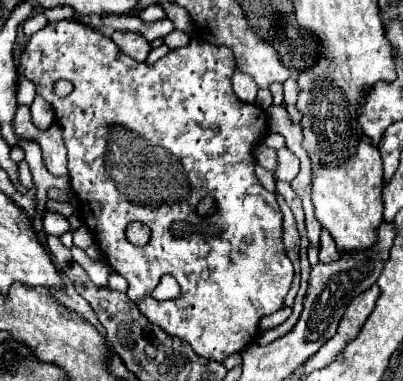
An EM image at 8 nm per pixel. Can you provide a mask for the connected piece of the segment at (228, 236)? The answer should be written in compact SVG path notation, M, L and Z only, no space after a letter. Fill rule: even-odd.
M59 21L59 23L49 23L45 29L37 31L31 39L27 49L21 55L19 61L19 75L31 79L35 83L37 95L41 95L55 111L55 121L57 125L63 129L63 139L65 139L65 147L67 147L67 169L69 169L69 179L71 179L71 191L77 195L79 199L79 211L83 217L83 223L95 233L99 249L107 261L107 265L111 265L111 269L119 275L123 275L129 283L129 291L127 295L137 303L139 311L151 319L151 323L159 325L163 331L167 331L171 337L179 337L183 341L187 341L193 351L205 359L213 359L213 361L223 361L225 357L243 351L249 343L253 343L253 339L257 337L259 331L259 321L265 315L271 315L275 311L279 311L283 307L283 301L289 293L291 281L293 281L293 263L289 261L287 253L285 253L285 245L283 245L283 229L281 229L281 211L279 205L275 201L275 193L269 193L265 187L261 187L261 183L255 179L255 157L253 157L253 149L255 145L259 145L263 141L265 135L269 135L269 123L267 123L267 113L257 107L257 105L249 105L243 103L231 89L231 75L235 71L235 57L231 55L229 47L223 45L213 45L207 43L205 39L191 39L191 43L187 47L179 47L169 51L163 59L159 59L153 65L147 63L137 63L135 59L123 55L119 51L119 47L105 37L103 33L77 23L77 21ZM57 79L67 79L73 83L73 91L65 97L59 99L57 95L53 95L53 83ZM203 197L211 197L217 203L217 211L213 211L207 217L199 217L197 215L197 205ZM133 221L145 223L151 227L151 239L145 247L137 247L131 245L125 239L125 227ZM163 275L173 275L181 287L179 297L169 299L169 301L155 301L149 293L159 285Z

